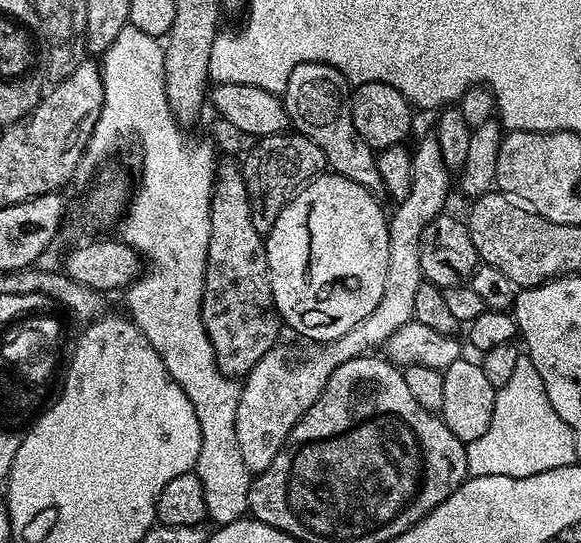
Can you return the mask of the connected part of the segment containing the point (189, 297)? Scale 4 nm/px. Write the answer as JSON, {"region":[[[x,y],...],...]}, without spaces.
{"region":[[[126,25],[116,36],[115,42],[101,55],[100,69],[104,84],[104,104],[100,110],[100,120],[86,145],[86,155],[82,166],[94,166],[105,160],[109,154],[118,150],[118,134],[134,130],[138,137],[138,150],[142,153],[142,175],[138,187],[133,188],[128,205],[121,215],[121,241],[125,242],[144,259],[148,267],[124,290],[129,317],[144,332],[148,344],[156,348],[156,356],[164,360],[168,376],[184,388],[184,396],[192,400],[196,408],[196,420],[200,420],[200,456],[196,460],[193,473],[198,475],[204,488],[204,504],[207,519],[218,526],[227,526],[236,520],[247,517],[250,505],[248,492],[252,475],[240,456],[240,444],[236,440],[236,408],[242,395],[241,385],[233,378],[221,374],[208,340],[208,332],[202,323],[202,293],[206,283],[206,261],[208,260],[208,240],[210,239],[210,201],[214,191],[214,172],[216,169],[216,150],[202,138],[189,138],[183,123],[176,120],[168,104],[166,73],[164,72],[163,43],[157,38],[140,32],[140,28]]]}

